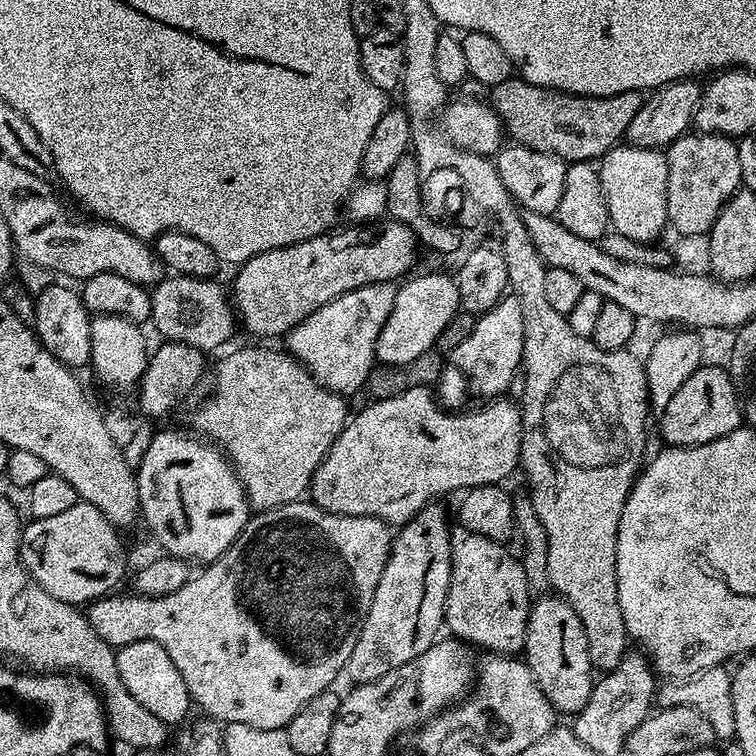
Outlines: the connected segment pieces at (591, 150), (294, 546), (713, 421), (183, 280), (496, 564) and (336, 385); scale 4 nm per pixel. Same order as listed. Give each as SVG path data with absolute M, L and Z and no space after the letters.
M513 78L491 88L490 103L500 116L509 141L523 148L556 156L568 164L599 161L627 137L628 127L642 103L640 92L619 92L613 96L572 96L553 88L534 86Z
M296 500L293 504L283 504L277 508L265 508L257 511L249 519L248 524L238 534L238 538L225 550L217 560L211 561L200 573L198 571L180 590L164 596L116 596L109 594L92 601L87 605L86 615L90 626L107 644L119 650L133 644L149 640L158 642L166 654L170 654L170 662L178 666L178 674L182 674L182 682L186 682L191 703L201 708L201 713L224 724L245 724L258 730L287 729L288 724L302 710L310 698L329 691L332 684L344 671L344 664L350 658L350 650L354 650L360 627L364 625L366 614L370 610L370 602L374 598L374 590L378 590L378 578L382 578L382 570L388 561L388 553L392 551L393 529L378 518L369 516L339 516L333 512L322 510L316 504Z
M705 363L675 391L659 413L663 443L673 448L689 448L730 434L742 424L742 401L727 367Z
M165 275L151 289L151 327L156 327L165 341L194 346L205 354L211 354L215 348L223 349L223 344L235 334L236 328L238 332L238 317L233 305L226 299L225 285L223 288L216 282L215 279L198 276Z
M459 526L452 528L452 537L450 538L450 546L452 547L452 573L450 574L450 586L446 594L446 606L444 607L444 622L449 632L455 639L464 641L469 646L484 648L480 650L487 650L492 654L516 654L521 651L526 642L526 626L528 625L528 615L532 609L532 602L534 593L528 589L528 576L524 573L524 568L511 556L507 551L509 550L505 545L494 542L490 538L482 538L482 534L474 534L470 530L461 528Z
M392 282L371 284L370 286L362 286L358 290L350 290L338 298L334 298L334 302L326 302L326 306L314 310L314 314L310 314L302 322L298 322L298 326L294 326L288 331L286 337L287 351L308 369L308 373L323 388L341 394L356 391L359 393L374 366L376 343L382 334L382 326L386 326L386 318L390 318L390 310L394 310L396 290L397 285Z

